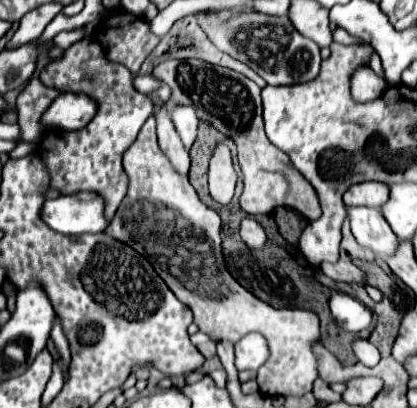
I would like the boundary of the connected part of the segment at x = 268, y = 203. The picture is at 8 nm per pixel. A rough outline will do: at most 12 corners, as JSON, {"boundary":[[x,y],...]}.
{"boundary":[[168,60],[166,110],[194,106],[238,148],[244,212],[322,214],[268,142],[260,88],[202,60]]}

